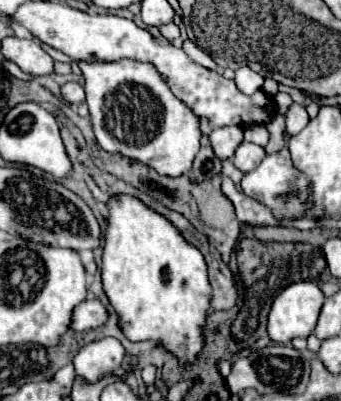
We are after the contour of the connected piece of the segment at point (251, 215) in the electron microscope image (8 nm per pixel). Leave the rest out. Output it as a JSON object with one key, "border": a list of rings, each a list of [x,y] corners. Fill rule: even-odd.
{"border":[[[223,179],[223,193],[233,201],[235,211],[237,211],[237,219],[243,225],[253,225],[253,227],[283,225],[281,219],[275,219],[275,215],[271,215],[269,207],[263,207],[263,203],[243,195],[243,191],[237,191],[231,179]]]}

